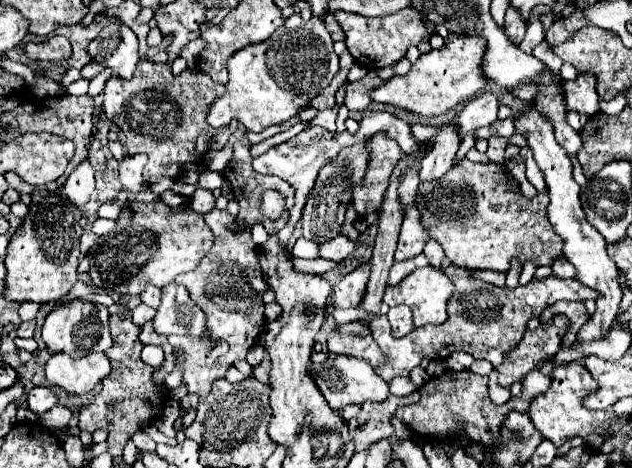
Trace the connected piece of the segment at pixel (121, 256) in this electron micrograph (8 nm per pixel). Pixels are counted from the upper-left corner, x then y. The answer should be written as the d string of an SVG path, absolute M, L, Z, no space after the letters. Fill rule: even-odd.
M162 202L160 204L128 204L120 210L116 222L118 226L112 232L100 236L96 244L88 250L88 258L90 258L88 276L90 276L92 286L104 288L104 290L110 288L118 294L138 296L148 284L164 288L166 284L174 282L178 274L194 270L214 244L212 230L206 226L202 214L194 212L188 204L178 206L178 208L170 208Z

